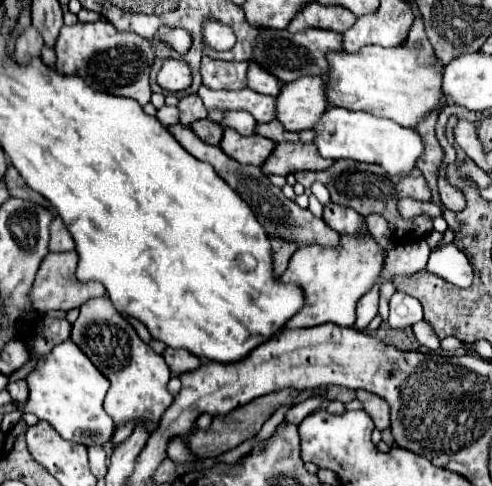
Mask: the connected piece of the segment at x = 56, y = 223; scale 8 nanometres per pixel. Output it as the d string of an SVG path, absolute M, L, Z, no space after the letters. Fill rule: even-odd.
M54 217L52 225L50 225L50 251L72 251L74 249L74 241L70 237L70 233L66 231L66 227L62 225L60 217Z

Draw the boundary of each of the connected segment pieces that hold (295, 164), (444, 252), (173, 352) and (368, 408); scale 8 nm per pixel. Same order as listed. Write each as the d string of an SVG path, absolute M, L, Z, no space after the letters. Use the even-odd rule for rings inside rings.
M276 145L274 151L270 153L270 157L264 161L264 165L260 167L264 175L288 175L288 173L298 173L302 169L306 171L320 171L320 169L326 169L330 167L334 161L326 161L322 157L318 157L314 145Z
M452 243L430 253L426 271L454 283L456 287L472 285L472 265L468 257L460 249L456 249Z
M166 347L166 351L162 353L164 361L168 363L168 367L172 369L172 375L180 375L184 371L192 371L200 365L198 357L192 355L186 349L174 349L174 347Z
M362 389L356 391L356 399L364 405L364 411L372 417L376 429L382 431L382 429L390 427L390 409L388 409L386 401L382 401L374 393L368 393L368 391L362 391Z

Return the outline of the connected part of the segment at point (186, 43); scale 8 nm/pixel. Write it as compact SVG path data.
M160 29L164 41L168 41L178 53L186 53L190 49L190 35L182 29Z

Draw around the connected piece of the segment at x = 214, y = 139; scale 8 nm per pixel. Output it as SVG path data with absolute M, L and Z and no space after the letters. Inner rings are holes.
M200 119L200 121L192 123L190 129L194 129L194 133L196 133L202 141L206 141L208 145L218 145L218 143L220 143L220 137L222 137L222 131L224 131L222 125L214 125L214 123L208 121L208 119Z

